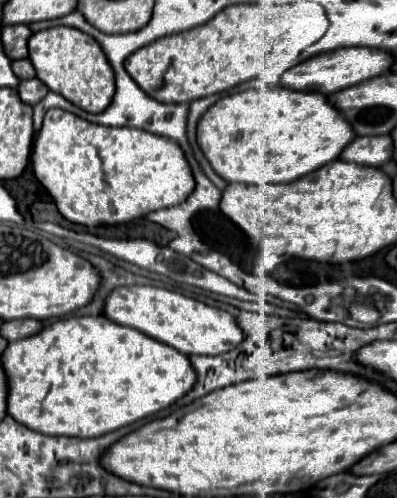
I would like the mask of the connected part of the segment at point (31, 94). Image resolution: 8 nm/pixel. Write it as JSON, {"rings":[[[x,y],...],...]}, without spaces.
{"rings":[[[28,79],[28,81],[20,81],[18,85],[18,93],[20,93],[20,99],[28,105],[36,105],[46,93],[48,93],[48,87],[40,81],[40,79]]]}

